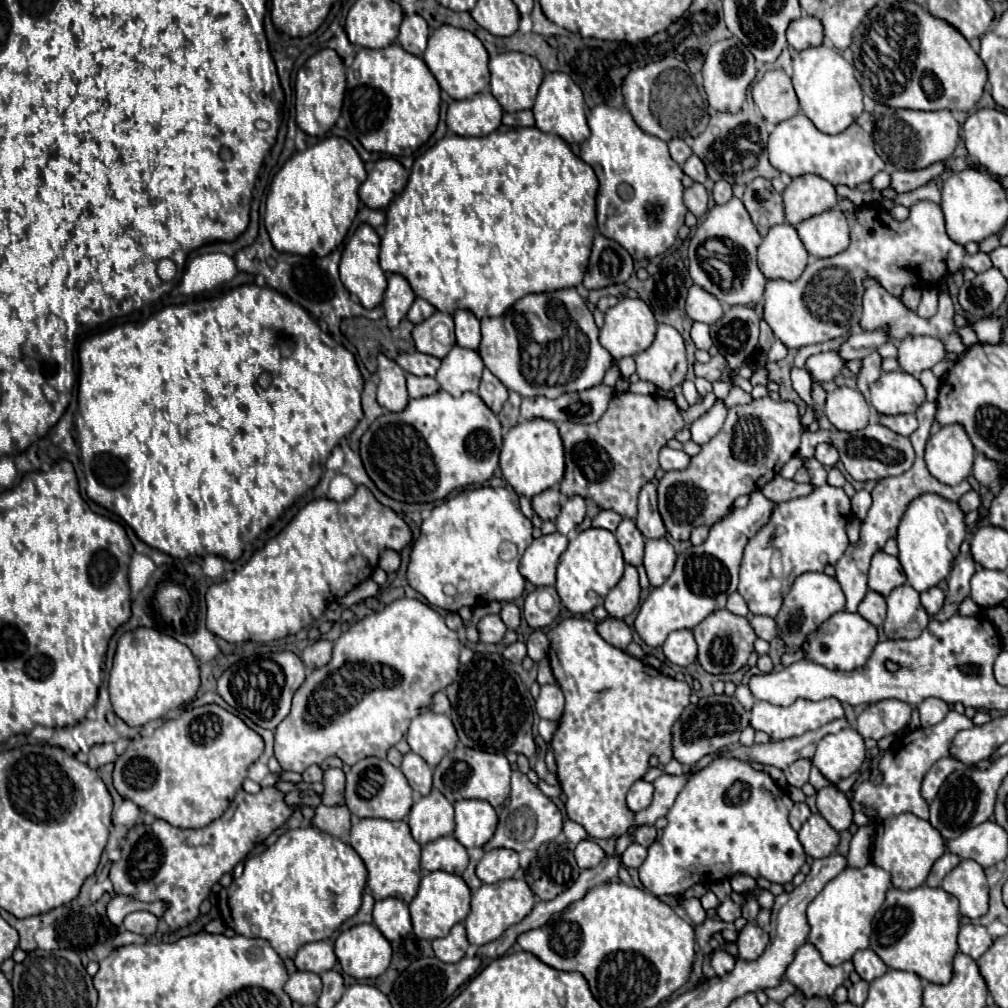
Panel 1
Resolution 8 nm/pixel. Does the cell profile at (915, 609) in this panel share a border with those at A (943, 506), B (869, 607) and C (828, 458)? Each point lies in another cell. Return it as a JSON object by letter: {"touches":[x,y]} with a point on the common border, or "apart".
{"A":{"touches":[913,587]},"B":{"touches":[886,611]},"C":"apart"}

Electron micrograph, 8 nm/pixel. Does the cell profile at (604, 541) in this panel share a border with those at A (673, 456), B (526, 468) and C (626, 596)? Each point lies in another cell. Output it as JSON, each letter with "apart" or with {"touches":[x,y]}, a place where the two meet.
{"A":"apart","B":"apart","C":{"touches":[615,585]}}

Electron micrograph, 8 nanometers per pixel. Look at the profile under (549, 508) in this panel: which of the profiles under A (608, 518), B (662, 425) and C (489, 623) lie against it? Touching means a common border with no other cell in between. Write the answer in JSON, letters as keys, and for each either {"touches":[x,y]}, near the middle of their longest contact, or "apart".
{"A":"apart","B":{"touches":[560,491]},"C":"apart"}

